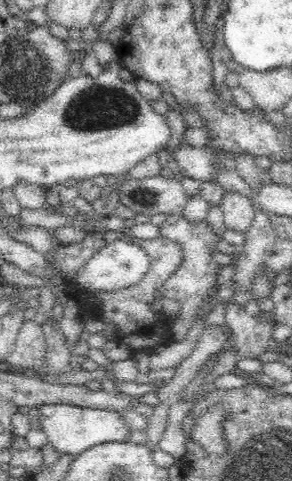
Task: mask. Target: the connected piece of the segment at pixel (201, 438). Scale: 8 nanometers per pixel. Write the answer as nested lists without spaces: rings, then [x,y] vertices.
[[[216,407],[208,411],[191,430],[191,438],[193,438],[204,450],[222,454],[226,450],[226,443],[222,437],[222,418],[224,418],[224,409]]]

